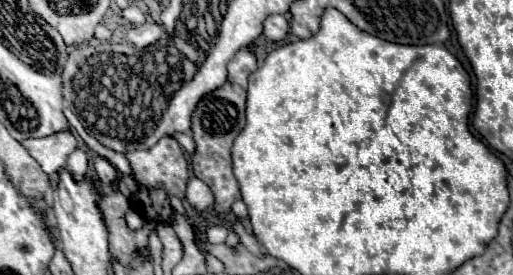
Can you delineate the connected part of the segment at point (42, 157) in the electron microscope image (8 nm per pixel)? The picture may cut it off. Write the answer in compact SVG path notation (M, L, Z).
M56 133L52 137L22 141L28 153L40 163L44 173L56 173L66 165L68 155L76 149L76 137L72 133Z

